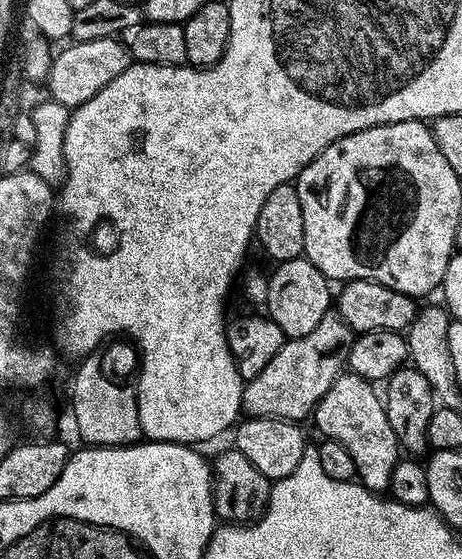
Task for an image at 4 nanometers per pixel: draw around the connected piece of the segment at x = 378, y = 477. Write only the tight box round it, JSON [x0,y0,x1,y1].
[311,371,399,495]

